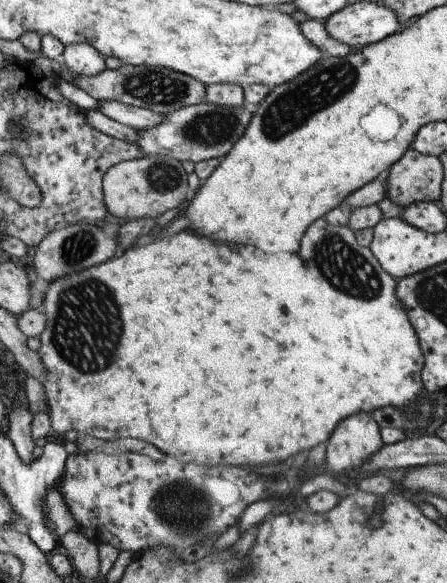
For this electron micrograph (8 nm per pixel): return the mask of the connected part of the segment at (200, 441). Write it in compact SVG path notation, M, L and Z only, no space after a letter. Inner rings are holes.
M326 217L311 223L301 250L295 254L265 254L253 246L217 244L205 236L183 230L147 246L133 246L119 258L113 257L97 266L56 278L44 293L41 308L46 316L46 327L39 336L41 346L36 352L46 368L42 384L50 406L51 426L57 432L77 430L83 436L89 434L108 443L119 438L138 438L157 446L181 464L267 468L273 463L291 461L297 452L325 442L336 424L351 413L371 413L376 408L388 406L407 407L425 391L420 377L424 356L406 309L396 298L396 281L383 270L370 247L357 243L354 231L348 226L331 224Z

